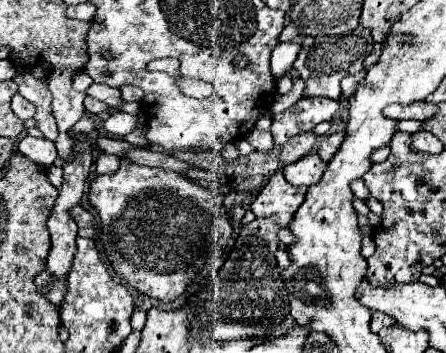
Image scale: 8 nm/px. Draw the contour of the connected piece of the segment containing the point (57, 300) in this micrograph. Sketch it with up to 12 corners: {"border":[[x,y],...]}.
{"border":[[67,278],[60,279],[46,298],[60,306],[67,289]]}

